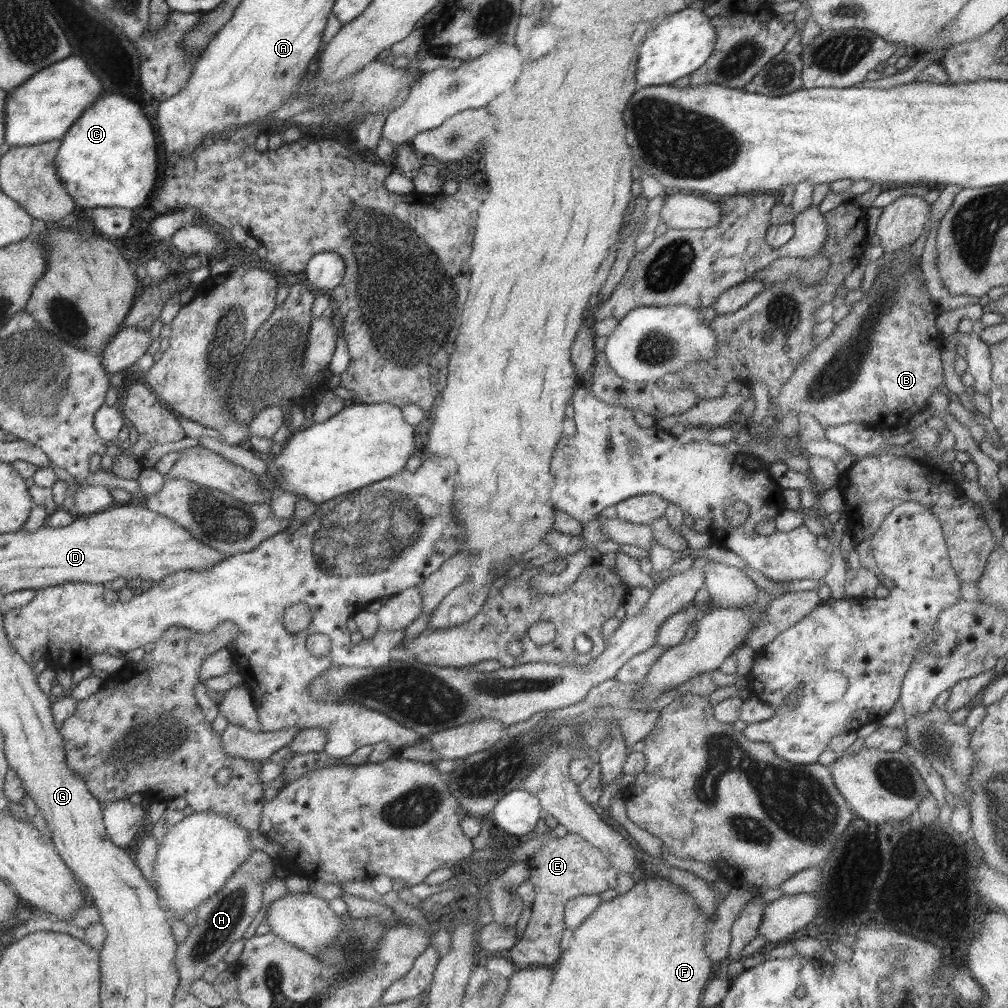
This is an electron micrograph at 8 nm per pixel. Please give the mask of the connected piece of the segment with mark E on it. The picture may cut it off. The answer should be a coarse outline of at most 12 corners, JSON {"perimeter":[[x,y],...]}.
{"perimeter":[[582,836],[544,842],[527,860],[535,896],[517,968],[553,967],[566,902],[615,886],[616,870]]}

